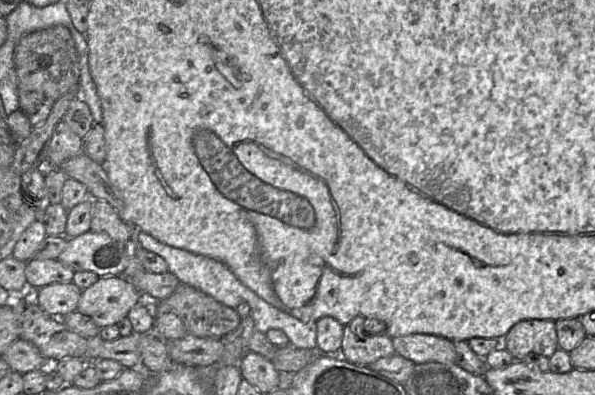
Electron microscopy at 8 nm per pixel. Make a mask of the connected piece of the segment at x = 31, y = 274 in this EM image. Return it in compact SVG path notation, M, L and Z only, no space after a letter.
M32 258L26 263L25 277L28 287L41 288L54 283L70 283L75 271L57 259Z

